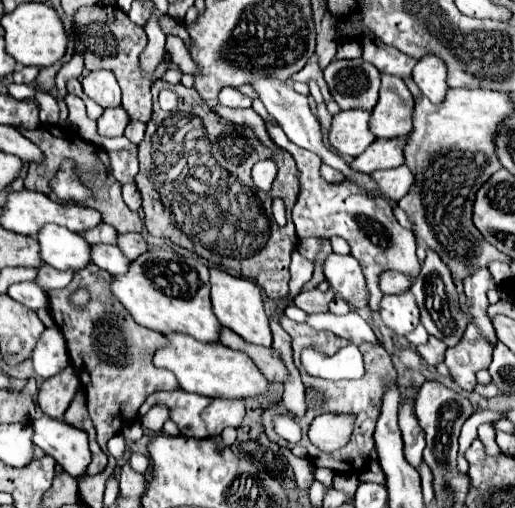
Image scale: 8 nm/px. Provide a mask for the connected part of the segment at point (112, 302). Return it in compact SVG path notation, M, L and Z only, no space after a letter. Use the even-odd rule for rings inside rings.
M88 266L74 274L70 286L48 292L50 314L66 338L68 356L86 392L88 412L96 426L98 444L104 454L108 454L106 442L114 434L122 432L124 426L138 420L138 408L148 394L180 388L172 372L152 366L154 352L166 346L168 338L132 322L128 310L114 298L114 294L110 294L110 282L112 274L98 266ZM78 288L90 290L90 304L84 308L70 302L70 296Z

